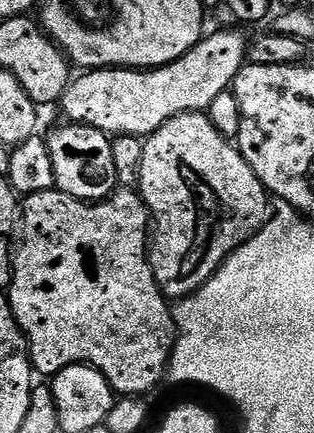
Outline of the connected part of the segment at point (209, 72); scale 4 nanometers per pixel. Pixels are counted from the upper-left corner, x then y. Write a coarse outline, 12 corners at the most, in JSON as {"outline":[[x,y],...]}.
{"outline":[[215,31],[154,69],[91,69],[61,108],[109,137],[206,112],[248,62]]}

